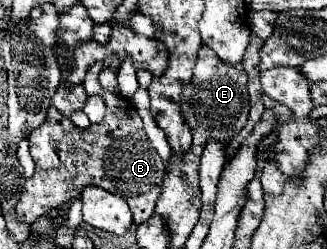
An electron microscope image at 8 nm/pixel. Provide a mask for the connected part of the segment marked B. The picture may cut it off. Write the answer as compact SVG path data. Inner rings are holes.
M104 62L94 64L88 70L84 88L86 92L104 94L104 98L120 98L120 110L116 108L116 112L108 112L100 124L92 124L87 130L76 127L56 108L50 108L46 124L42 124L42 128L36 128L28 138L36 172L32 178L26 180L26 192L22 192L20 202L16 206L18 218L26 224L36 222L40 216L48 216L52 210L58 210L60 216L64 216L70 208L70 202L78 198L86 186L98 186L112 194L122 196L132 210L134 224L144 224L154 214L154 204L158 200L158 192L164 180L162 158L158 156L156 148L150 144L142 128L142 118L138 116L132 102L128 98L114 96L100 86L98 74L102 66ZM118 144L120 144L120 164L108 164Z

